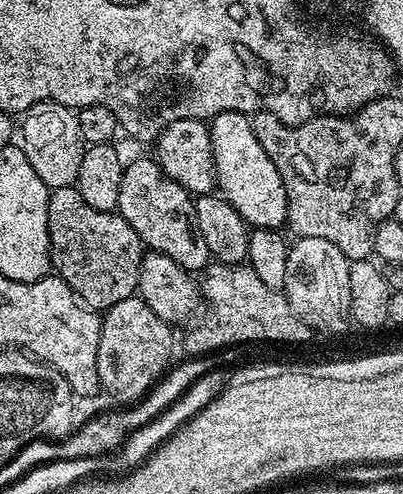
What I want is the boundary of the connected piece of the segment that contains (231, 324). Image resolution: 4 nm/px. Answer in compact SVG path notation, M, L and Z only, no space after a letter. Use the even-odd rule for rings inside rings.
M249 265L207 266L200 278L200 294L204 306L215 310L216 322L206 324L195 334L187 336L187 355L198 356L206 352L209 346L230 346L233 342L306 342L312 337L310 326L296 316L285 293L268 288L268 284L263 284Z

